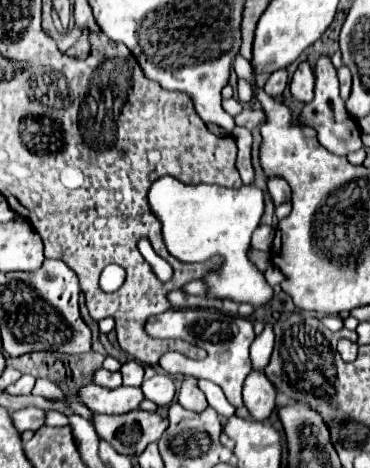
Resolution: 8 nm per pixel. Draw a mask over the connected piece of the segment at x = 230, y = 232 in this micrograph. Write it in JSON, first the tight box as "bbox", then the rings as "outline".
{"bbox":[148,176,274,308],"outline":[[[162,176],[152,182],[148,202],[162,224],[164,244],[174,258],[182,262],[208,262],[212,256],[222,256],[222,264],[208,270],[202,278],[206,284],[206,296],[252,304],[254,308],[268,306],[274,290],[248,258],[250,236],[264,212],[262,190],[256,186],[222,188],[214,184],[182,184],[172,176]]]}

